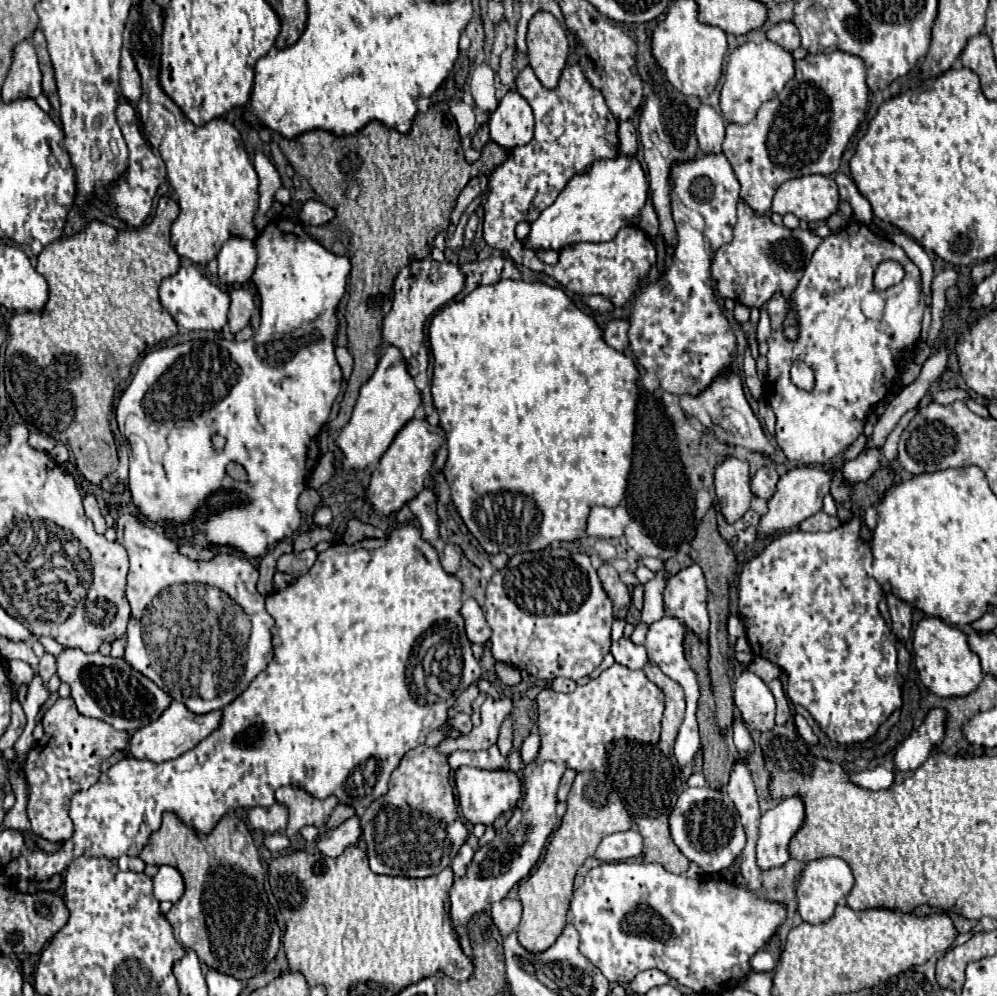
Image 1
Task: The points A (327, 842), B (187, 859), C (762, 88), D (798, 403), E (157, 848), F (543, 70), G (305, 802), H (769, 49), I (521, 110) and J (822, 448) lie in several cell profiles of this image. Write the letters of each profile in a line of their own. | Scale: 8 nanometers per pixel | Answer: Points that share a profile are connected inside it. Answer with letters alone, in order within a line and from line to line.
A
B E
C H
D J
F
G
I

